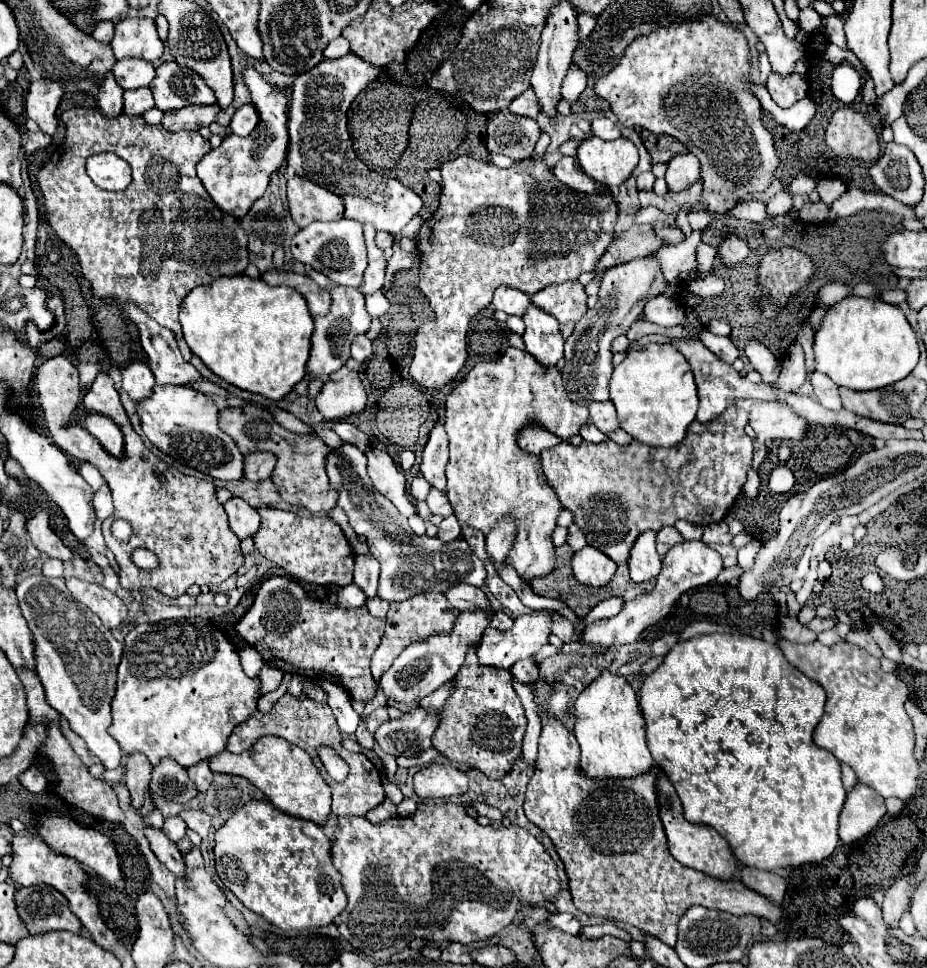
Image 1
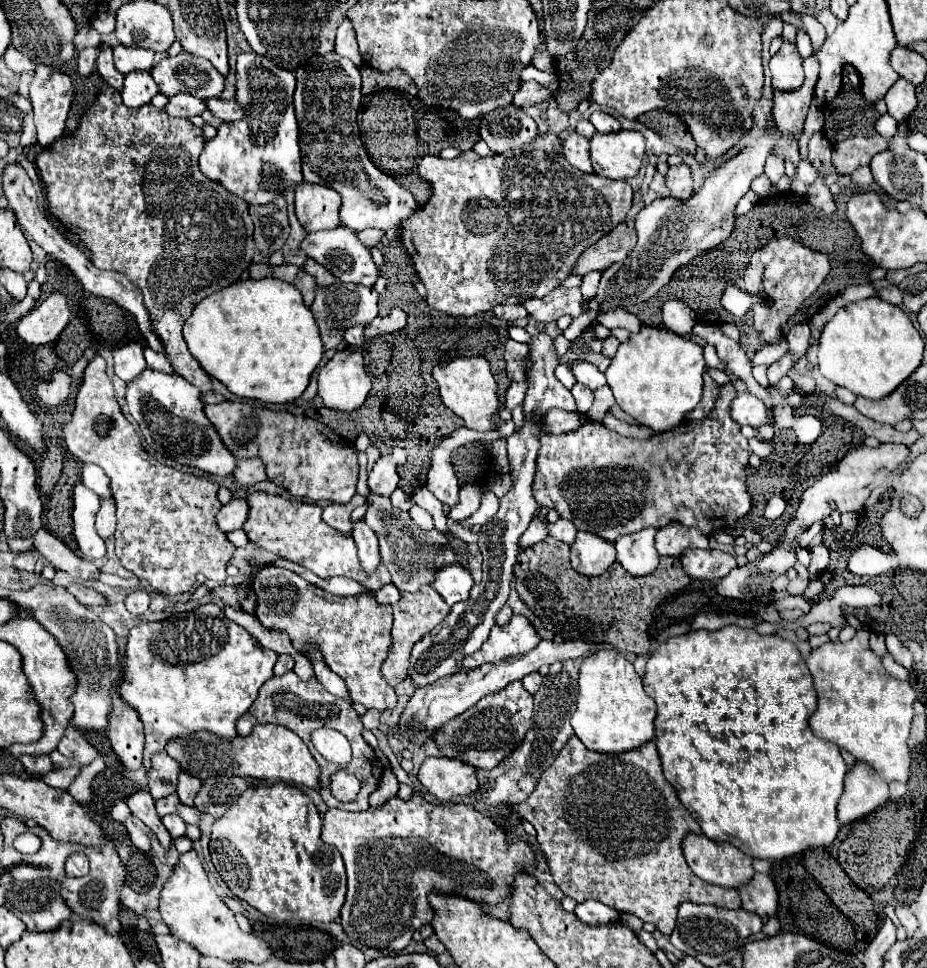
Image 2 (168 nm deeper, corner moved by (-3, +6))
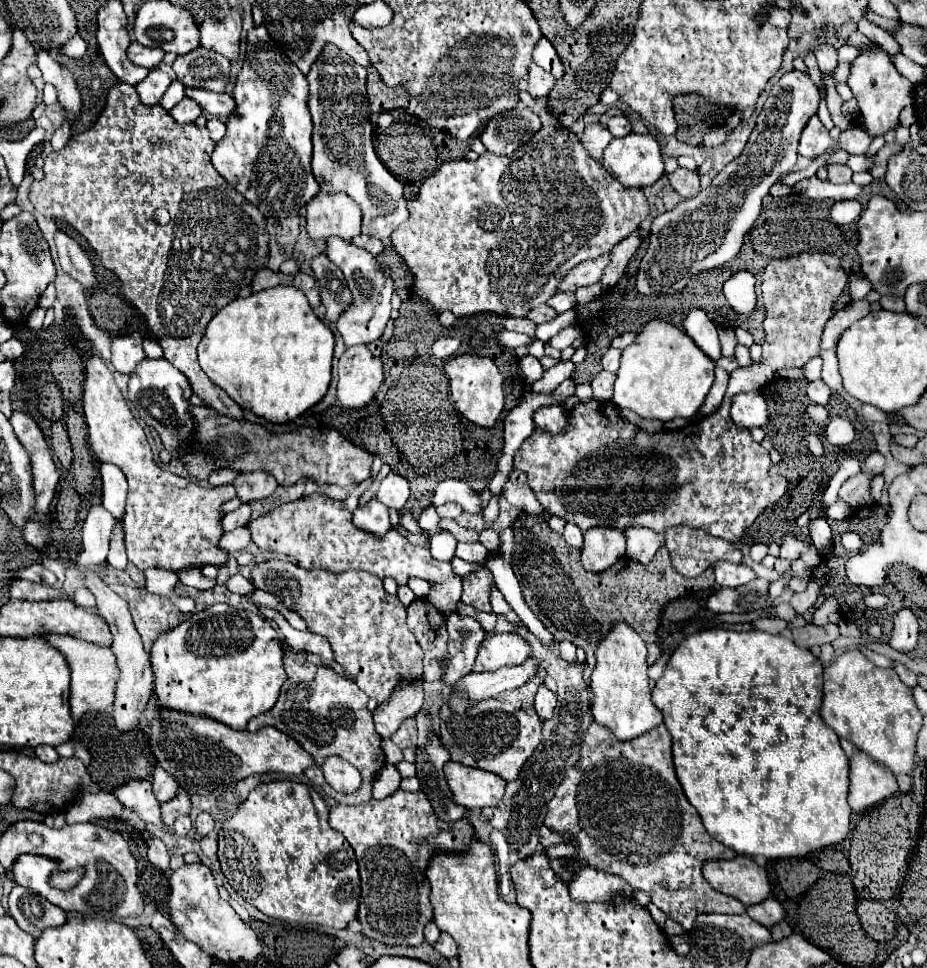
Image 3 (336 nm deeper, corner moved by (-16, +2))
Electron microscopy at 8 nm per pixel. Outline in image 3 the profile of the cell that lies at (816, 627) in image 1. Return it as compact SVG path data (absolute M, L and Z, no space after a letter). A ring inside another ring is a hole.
M806 625L802 629L794 629L792 631L794 635L794 643L798 647L804 647L804 649L810 649L814 645L824 645L824 643L832 643L840 631L838 631L838 625Z

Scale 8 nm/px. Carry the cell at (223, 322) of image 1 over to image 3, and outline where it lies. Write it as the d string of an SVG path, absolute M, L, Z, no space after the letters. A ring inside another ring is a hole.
M272 287L244 299L238 297L212 317L198 345L198 361L210 381L224 389L242 409L272 423L288 423L300 417L326 395L332 379L332 353L334 335L330 327L312 313L304 293L296 287Z

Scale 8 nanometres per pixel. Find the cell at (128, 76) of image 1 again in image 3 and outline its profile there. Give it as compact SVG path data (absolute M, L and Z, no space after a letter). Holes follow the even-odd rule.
M132 41L130 47L128 47L128 57L136 65L142 65L146 69L156 69L164 59L164 51L140 45L138 41Z

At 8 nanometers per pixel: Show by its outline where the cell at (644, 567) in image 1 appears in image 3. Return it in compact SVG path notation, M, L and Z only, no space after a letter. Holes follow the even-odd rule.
M632 527L626 529L624 535L626 535L626 555L644 565L650 563L660 545L664 545L664 533L656 533L652 529Z

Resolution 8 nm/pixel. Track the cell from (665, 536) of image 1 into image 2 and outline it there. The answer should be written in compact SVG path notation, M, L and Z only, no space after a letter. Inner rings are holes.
M667 525L661 527L655 535L655 547L659 555L671 555L679 557L685 549L689 547L699 547L699 549L709 549L709 539L699 533L695 527L685 527L685 525Z

